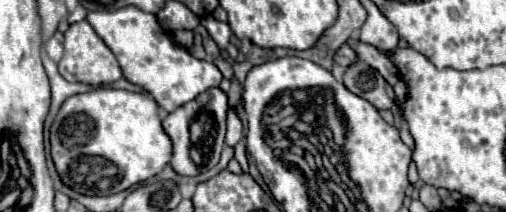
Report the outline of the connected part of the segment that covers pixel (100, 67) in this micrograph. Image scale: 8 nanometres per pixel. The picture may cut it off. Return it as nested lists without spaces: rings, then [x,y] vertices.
[[[83,19],[79,23],[73,23],[67,31],[65,31],[65,55],[59,61],[59,73],[67,79],[67,81],[79,81],[79,83],[87,83],[93,87],[99,85],[109,85],[121,79],[121,67],[115,59],[115,55],[111,53],[111,49],[105,45],[105,41],[95,33],[95,29]]]

